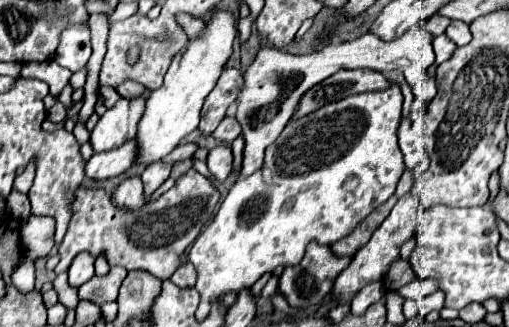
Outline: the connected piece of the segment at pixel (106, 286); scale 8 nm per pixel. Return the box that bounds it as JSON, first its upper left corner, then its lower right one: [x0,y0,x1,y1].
[79,266,127,306]

